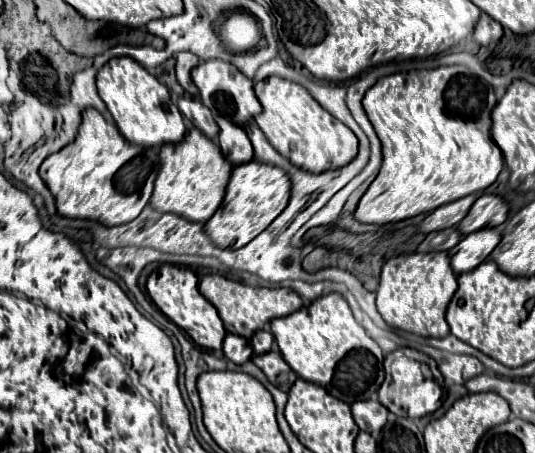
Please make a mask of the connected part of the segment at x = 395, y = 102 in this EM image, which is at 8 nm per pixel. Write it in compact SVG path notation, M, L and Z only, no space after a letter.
M440 66L440 68L434 68L434 70L412 70L412 72L406 72L406 74L392 74L392 76L384 76L380 78L364 96L364 110L378 134L378 138L382 140L382 166L376 174L376 178L372 180L370 188L366 190L366 194L360 198L358 202L358 208L354 212L354 220L362 222L362 224L386 224L386 222L400 222L400 220L406 220L406 218L412 218L412 216L418 216L418 214L424 214L424 212L432 212L436 210L438 206L442 204L448 204L448 202L454 202L462 196L468 196L472 192L478 192L478 190L486 190L490 184L494 184L494 180L498 178L500 170L502 170L502 152L500 148L496 146L496 142L492 140L492 134L490 134L490 118L488 114L492 112L496 104L496 96L494 96L494 90L488 82L484 82L480 78L480 106L478 106L478 80L472 76L472 72L466 68L466 66Z

